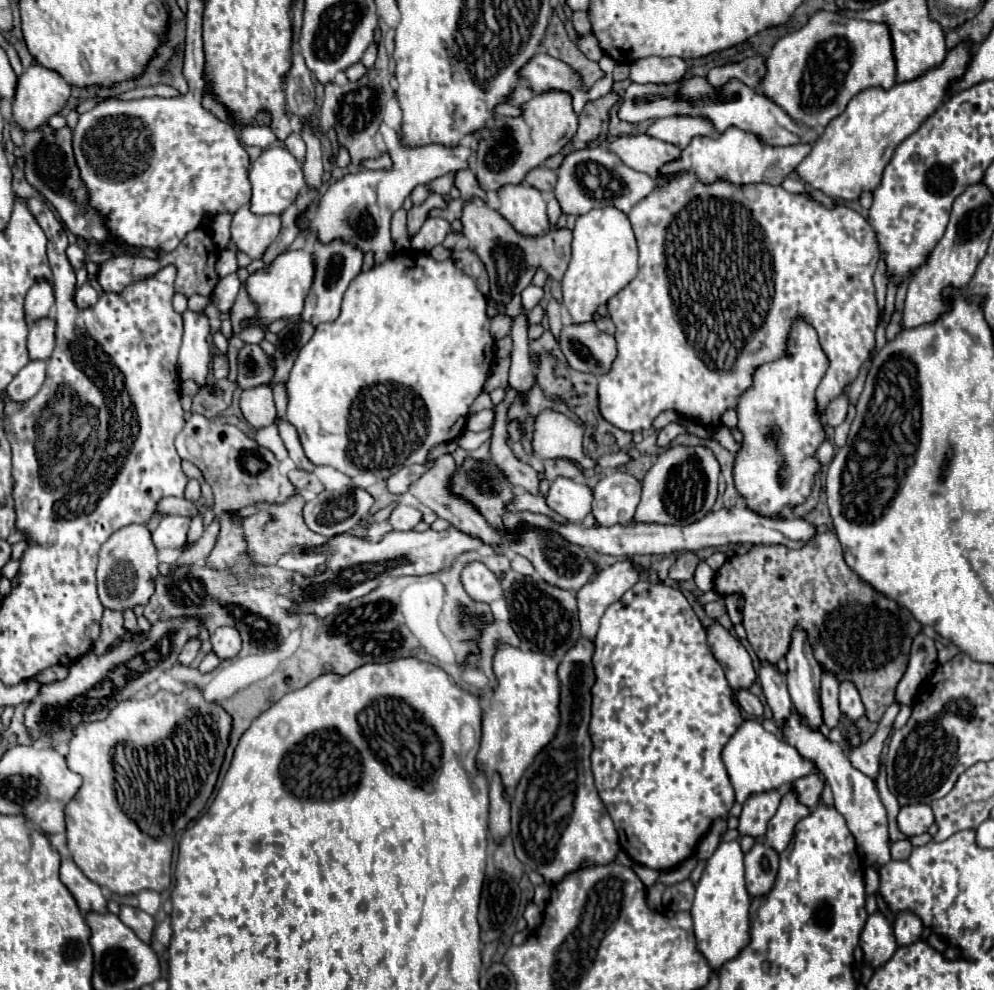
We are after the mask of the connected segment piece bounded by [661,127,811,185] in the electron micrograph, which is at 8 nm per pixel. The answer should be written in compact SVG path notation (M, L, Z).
M727 129L717 137L695 137L689 147L683 149L681 157L673 163L667 163L661 173L677 175L683 171L691 171L703 183L711 183L717 179L731 181L735 185L743 183L763 183L769 181L767 173L771 171L771 185L781 185L781 181L809 155L809 145L789 145L789 147L771 147L761 145L761 141L753 133L745 133L741 129Z

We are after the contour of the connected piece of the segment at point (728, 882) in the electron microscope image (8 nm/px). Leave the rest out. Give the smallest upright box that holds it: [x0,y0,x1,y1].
[691,841,751,973]

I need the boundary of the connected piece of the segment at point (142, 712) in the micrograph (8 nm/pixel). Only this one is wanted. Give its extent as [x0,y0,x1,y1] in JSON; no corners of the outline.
[65,689,231,895]

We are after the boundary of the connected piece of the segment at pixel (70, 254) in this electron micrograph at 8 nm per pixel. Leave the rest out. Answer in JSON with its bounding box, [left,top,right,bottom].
[67,245,85,269]

